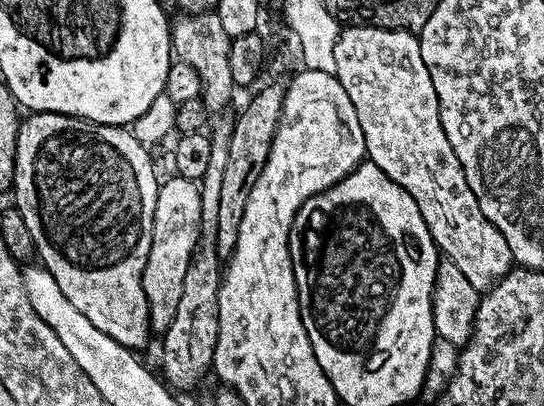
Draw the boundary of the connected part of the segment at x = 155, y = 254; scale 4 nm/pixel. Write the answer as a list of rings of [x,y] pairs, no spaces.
[[[171,177],[160,182],[158,200],[154,204],[150,256],[142,272],[142,288],[148,301],[148,325],[157,332],[168,330],[170,320],[174,320],[174,312],[178,312],[182,280],[186,280],[186,268],[190,268],[192,254],[196,251],[200,239],[202,200],[199,185],[191,178]]]

